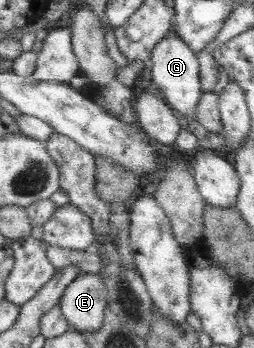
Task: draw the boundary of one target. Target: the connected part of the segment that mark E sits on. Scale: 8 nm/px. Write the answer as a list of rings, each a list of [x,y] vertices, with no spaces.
[[[81,273],[66,289],[60,307],[72,329],[96,332],[105,322],[108,294],[98,274]]]

